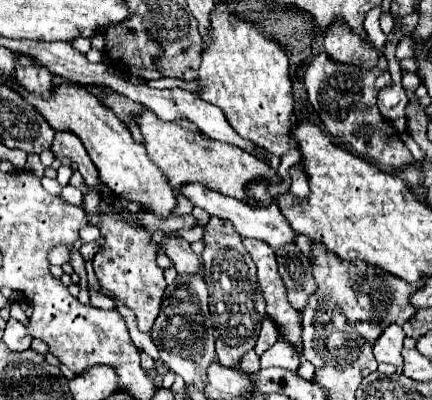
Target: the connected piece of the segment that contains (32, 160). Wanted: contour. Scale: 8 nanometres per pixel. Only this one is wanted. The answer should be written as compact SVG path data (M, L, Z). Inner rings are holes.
M29 154L27 156L27 161L24 166L24 169L26 171L33 173L39 178L44 177L45 168L42 166L40 156L37 154Z

